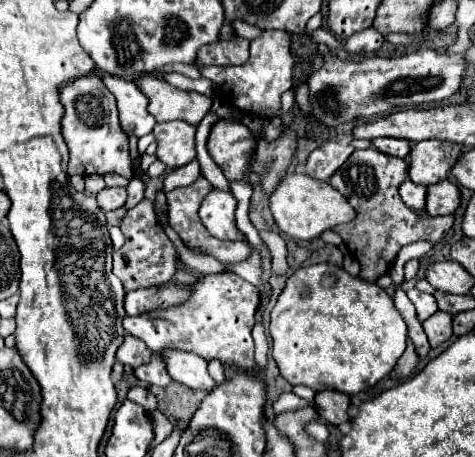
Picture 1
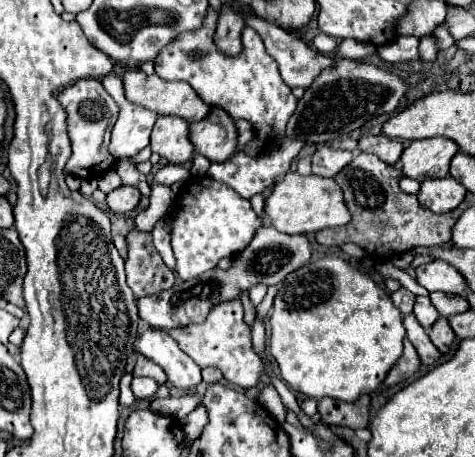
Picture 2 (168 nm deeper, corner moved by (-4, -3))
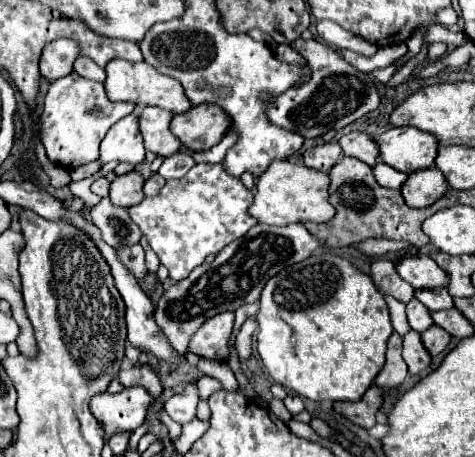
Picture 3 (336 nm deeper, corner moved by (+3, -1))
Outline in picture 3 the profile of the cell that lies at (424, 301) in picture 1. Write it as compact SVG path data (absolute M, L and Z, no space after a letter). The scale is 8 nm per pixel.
M412 298L408 304L406 304L406 314L408 314L408 324L412 330L416 332L424 332L428 330L434 322L432 322L432 316L430 316L430 310L418 302L418 298Z

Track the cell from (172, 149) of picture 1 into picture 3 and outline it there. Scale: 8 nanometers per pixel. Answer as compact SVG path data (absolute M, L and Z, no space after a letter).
M146 106L140 112L140 132L144 136L146 150L160 154L160 156L172 156L180 150L180 140L170 132L170 122L174 114L170 110L158 108L158 106Z

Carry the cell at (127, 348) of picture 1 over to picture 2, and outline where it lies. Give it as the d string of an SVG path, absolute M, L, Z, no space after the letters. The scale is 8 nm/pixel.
M139 356L137 358L137 364L135 364L135 370L133 370L133 376L149 376L149 378L155 378L157 384L165 384L167 382L167 376L165 372L151 360L147 360L145 356Z

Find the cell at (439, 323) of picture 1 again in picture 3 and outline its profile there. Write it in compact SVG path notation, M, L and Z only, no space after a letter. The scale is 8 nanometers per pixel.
M436 324L430 326L428 330L424 330L420 336L422 336L422 344L426 346L426 350L432 356L440 354L448 346L448 342L450 342L450 334L446 330L442 330L440 326L436 326Z

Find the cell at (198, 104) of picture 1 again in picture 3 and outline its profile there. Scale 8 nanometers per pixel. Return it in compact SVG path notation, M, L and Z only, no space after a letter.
M112 60L106 66L106 72L108 72L108 84L104 82L104 88L108 88L106 94L108 94L110 100L132 102L132 104L136 104L140 108L160 106L160 108L170 110L172 114L180 114L180 112L192 108L192 104L188 102L188 96L184 94L184 88L180 86L180 82L176 82L170 76L160 74L156 68L148 66L146 62L132 64L132 62L126 62L126 60Z

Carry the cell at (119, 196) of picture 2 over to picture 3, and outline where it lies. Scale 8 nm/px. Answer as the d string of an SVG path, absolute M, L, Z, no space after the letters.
M132 170L124 176L118 176L112 184L110 184L110 200L116 206L122 208L130 208L142 202L144 194L142 194L142 186L144 186L144 178Z

